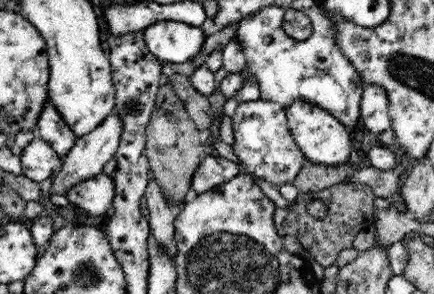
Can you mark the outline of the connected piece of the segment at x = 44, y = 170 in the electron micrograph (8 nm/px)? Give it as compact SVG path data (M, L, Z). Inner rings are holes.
M32 138L18 155L22 165L21 174L38 183L44 181L60 167L59 156L42 138Z

